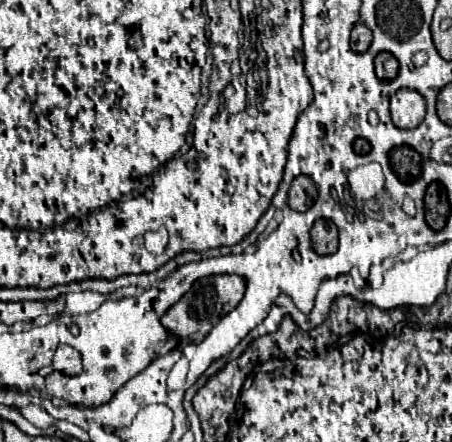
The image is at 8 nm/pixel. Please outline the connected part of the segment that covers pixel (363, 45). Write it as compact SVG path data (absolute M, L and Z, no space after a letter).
M362 21L356 23L356 27L352 29L352 49L356 53L364 53L368 51L370 43L372 43L372 31Z

